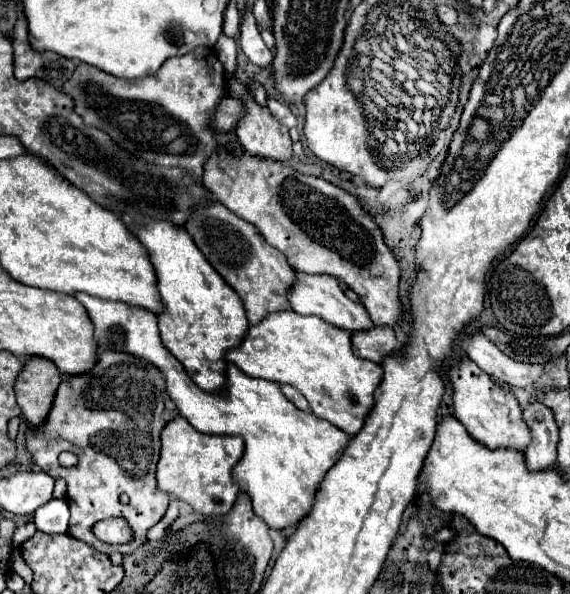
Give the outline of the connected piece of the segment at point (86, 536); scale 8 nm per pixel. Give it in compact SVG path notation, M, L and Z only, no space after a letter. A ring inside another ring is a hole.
M104 351L100 355L100 361L96 363L96 367L90 373L66 377L60 383L52 411L48 415L48 421L40 427L34 427L34 433L28 433L28 451L30 451L32 459L36 461L36 465L44 473L48 473L52 477L62 477L66 481L66 485L68 485L66 501L70 507L68 533L72 537L92 545L94 549L98 549L102 553L108 553L108 555L112 551L132 553L146 541L146 531L164 517L164 513L168 509L168 499L170 499L168 493L164 493L156 487L156 463L160 457L160 431L164 429L164 425L168 421L172 421L178 415L180 413L166 391L166 381L164 381L164 375L160 373L160 369L156 365L148 363L146 359L134 357L130 353ZM62 451L76 453L80 463L72 469L60 467L58 455ZM120 493L128 493L128 497L130 497L128 505L122 505L118 501ZM108 517L126 519L134 533L134 539L124 545L106 545L106 543L98 541L92 533L92 527L94 527L94 523L108 519Z

